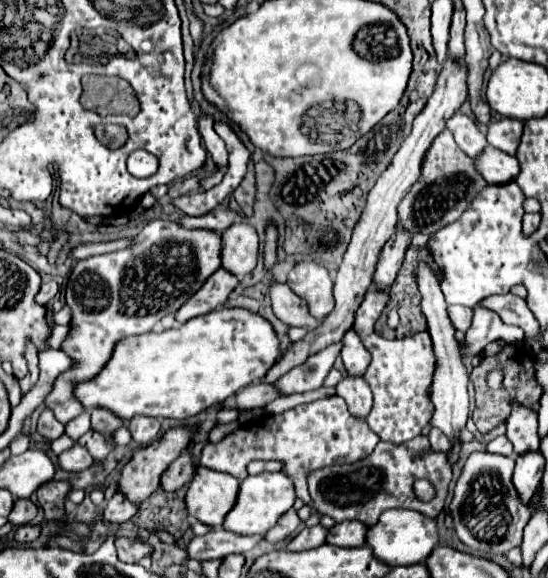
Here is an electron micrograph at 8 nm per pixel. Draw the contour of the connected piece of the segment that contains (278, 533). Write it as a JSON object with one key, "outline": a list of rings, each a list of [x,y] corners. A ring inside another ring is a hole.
{"outline":[[[289,509],[289,513],[285,513],[285,515],[279,519],[279,523],[277,523],[271,531],[265,533],[263,539],[269,541],[269,543],[279,543],[279,541],[287,539],[287,537],[299,527],[299,523],[301,523],[301,519],[297,517],[297,511],[295,511],[295,509]]]}

